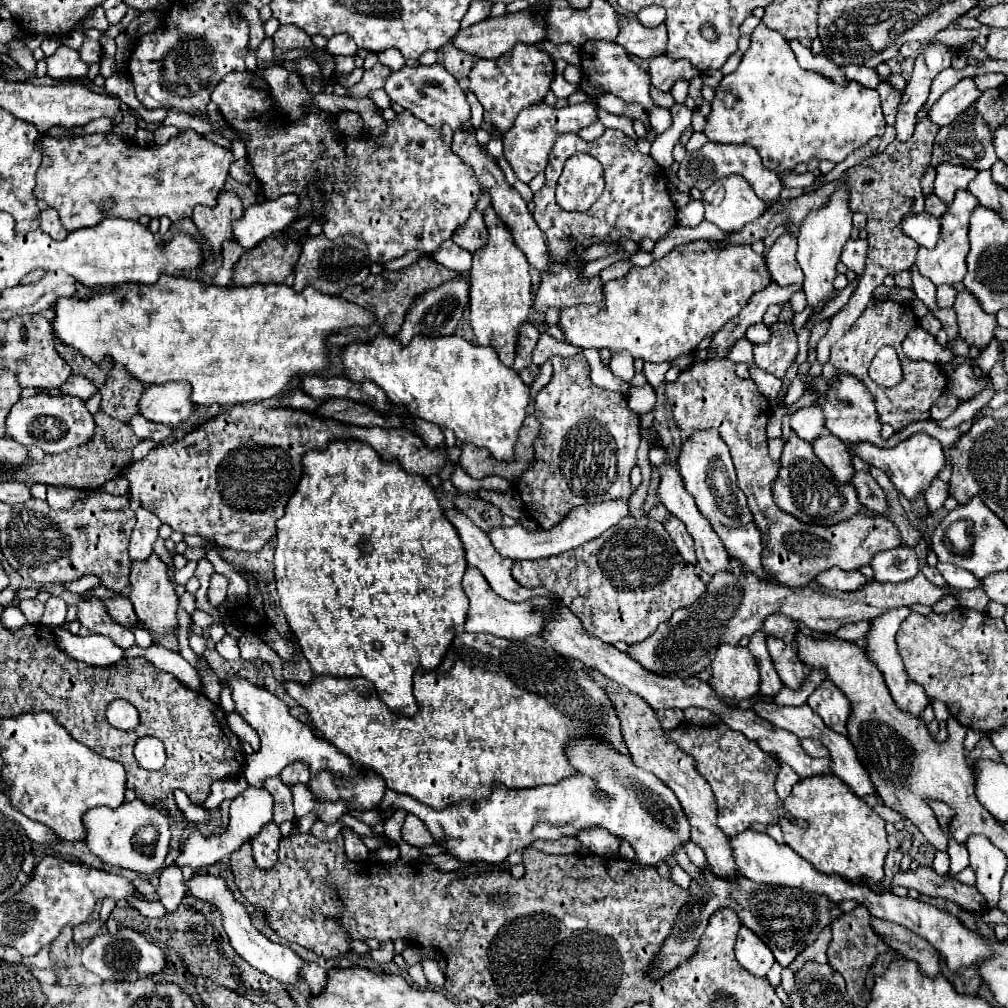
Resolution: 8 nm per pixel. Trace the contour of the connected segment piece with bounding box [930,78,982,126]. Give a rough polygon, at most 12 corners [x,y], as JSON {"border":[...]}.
{"border":[[964,78],[932,106],[930,120],[950,124],[982,96]]}

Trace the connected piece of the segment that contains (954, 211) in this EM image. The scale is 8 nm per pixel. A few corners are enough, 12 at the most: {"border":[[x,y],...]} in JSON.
{"border":[[956,192],[938,246],[920,248],[916,266],[936,286],[966,276],[968,220],[978,200]]}

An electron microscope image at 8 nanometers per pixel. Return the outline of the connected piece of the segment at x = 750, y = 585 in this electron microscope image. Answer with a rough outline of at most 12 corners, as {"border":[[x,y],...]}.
{"border":[[718,572],[628,654],[688,678],[770,614],[816,632],[950,596],[918,572],[856,592]]}

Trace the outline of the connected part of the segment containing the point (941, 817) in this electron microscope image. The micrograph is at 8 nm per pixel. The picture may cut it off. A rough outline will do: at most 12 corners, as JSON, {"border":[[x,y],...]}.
{"border":[[928,802],[936,812],[940,826],[946,828],[952,810],[942,802]]}

